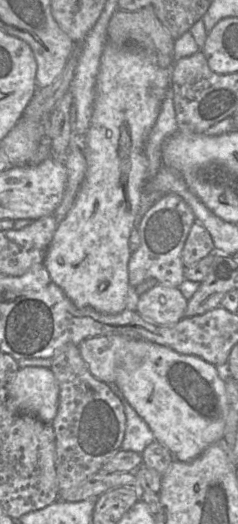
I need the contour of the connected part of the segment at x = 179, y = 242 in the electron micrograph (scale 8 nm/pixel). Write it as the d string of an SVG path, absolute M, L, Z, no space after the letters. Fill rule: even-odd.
M168 193L144 215L139 225L140 246L130 256L129 285L135 288L154 278L159 284L178 288L185 280L182 251L196 217L191 207L176 193Z

